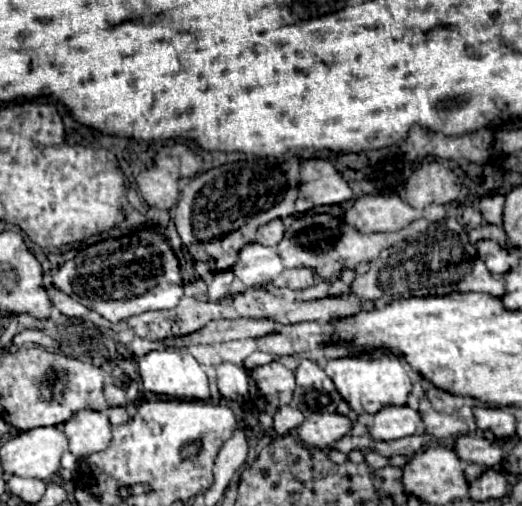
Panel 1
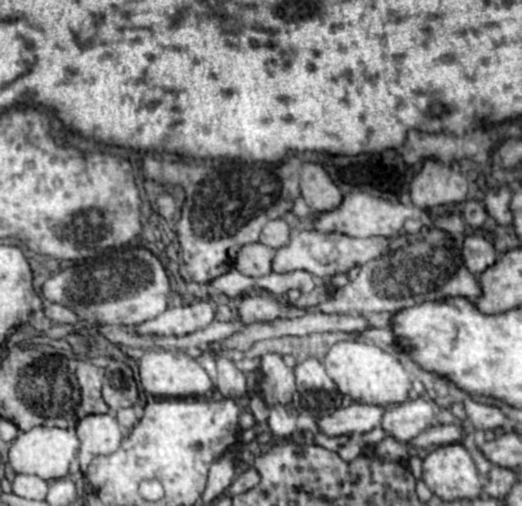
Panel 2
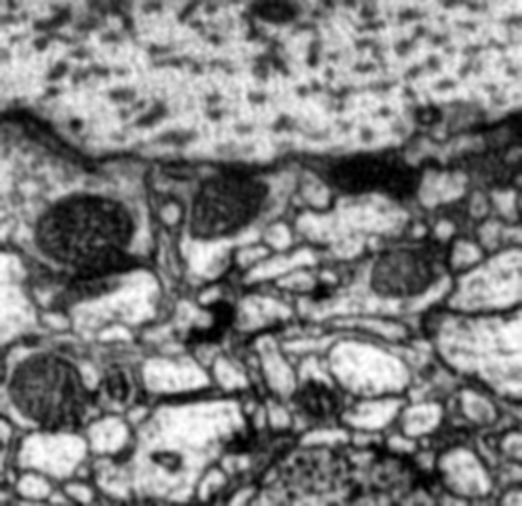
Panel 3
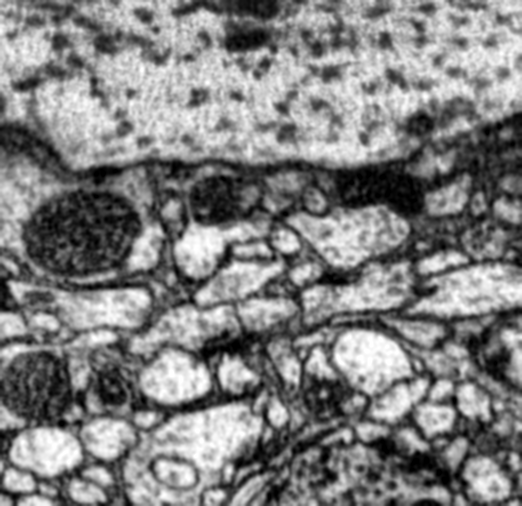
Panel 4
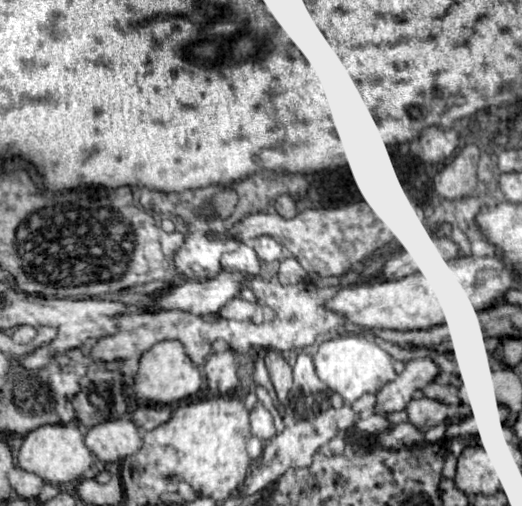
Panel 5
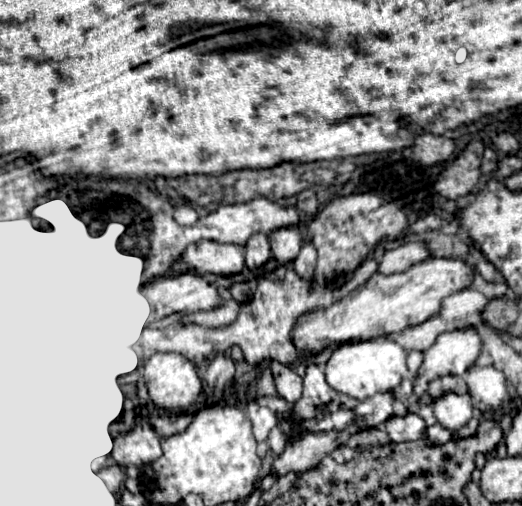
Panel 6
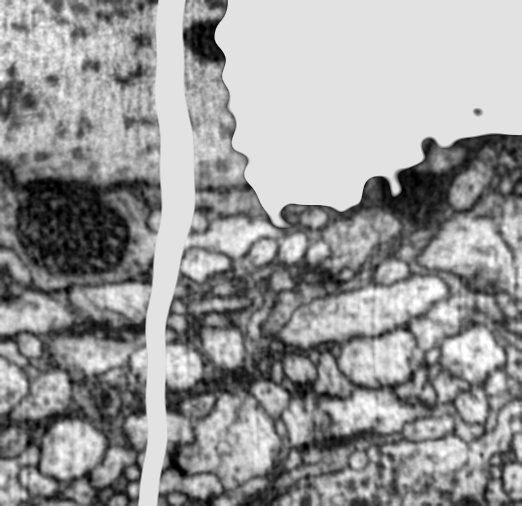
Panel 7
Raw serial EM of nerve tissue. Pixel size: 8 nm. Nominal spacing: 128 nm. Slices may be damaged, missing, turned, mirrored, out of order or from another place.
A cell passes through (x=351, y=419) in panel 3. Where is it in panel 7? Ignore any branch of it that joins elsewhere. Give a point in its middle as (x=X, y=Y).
(x=471, y=355)

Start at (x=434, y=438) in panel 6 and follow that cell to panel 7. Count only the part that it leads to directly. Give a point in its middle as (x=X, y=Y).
(x=466, y=432)

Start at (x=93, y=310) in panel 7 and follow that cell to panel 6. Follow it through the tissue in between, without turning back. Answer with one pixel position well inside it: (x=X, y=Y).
(x=163, y=301)

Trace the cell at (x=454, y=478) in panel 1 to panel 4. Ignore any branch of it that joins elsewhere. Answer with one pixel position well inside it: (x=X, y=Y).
(x=488, y=483)

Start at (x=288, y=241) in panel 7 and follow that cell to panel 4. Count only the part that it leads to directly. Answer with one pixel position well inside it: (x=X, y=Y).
(x=285, y=241)

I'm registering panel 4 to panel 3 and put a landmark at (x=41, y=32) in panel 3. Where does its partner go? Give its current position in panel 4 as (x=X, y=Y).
(x=51, y=25)

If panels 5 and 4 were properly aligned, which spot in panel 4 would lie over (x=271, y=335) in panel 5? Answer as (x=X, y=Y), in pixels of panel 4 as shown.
(x=284, y=330)

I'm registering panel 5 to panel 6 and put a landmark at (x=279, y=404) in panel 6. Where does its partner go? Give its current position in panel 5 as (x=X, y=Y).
(x=273, y=397)

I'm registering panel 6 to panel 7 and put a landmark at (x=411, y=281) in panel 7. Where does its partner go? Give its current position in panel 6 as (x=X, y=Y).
(x=403, y=278)

